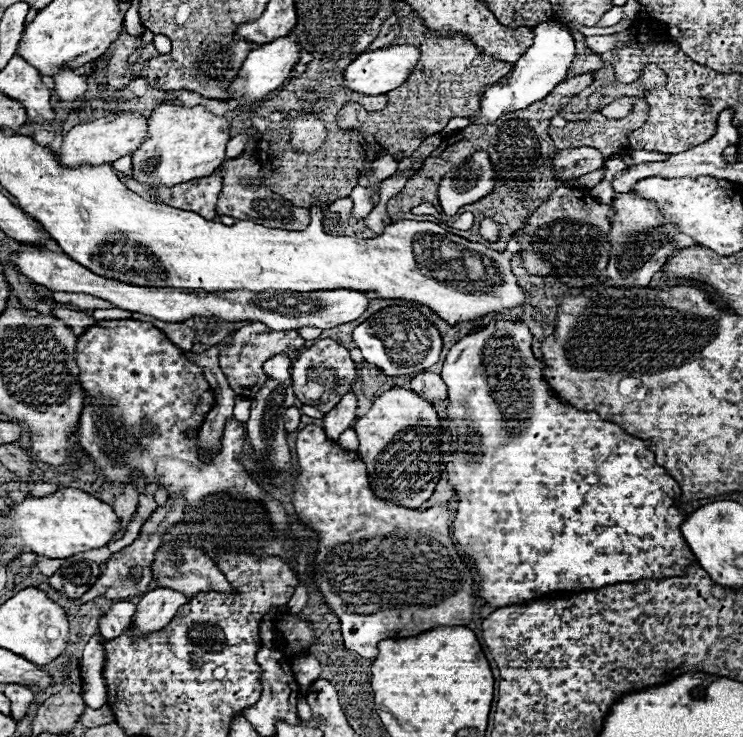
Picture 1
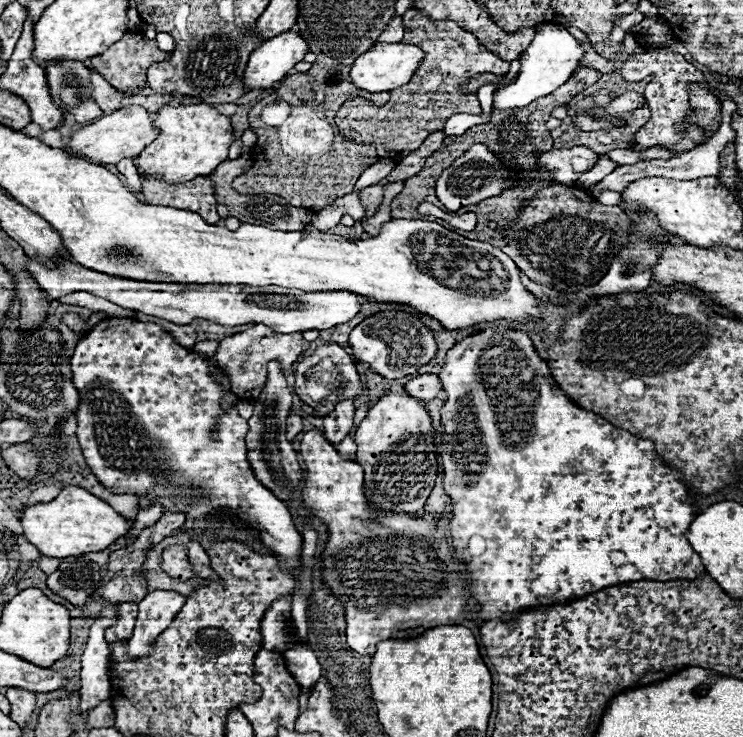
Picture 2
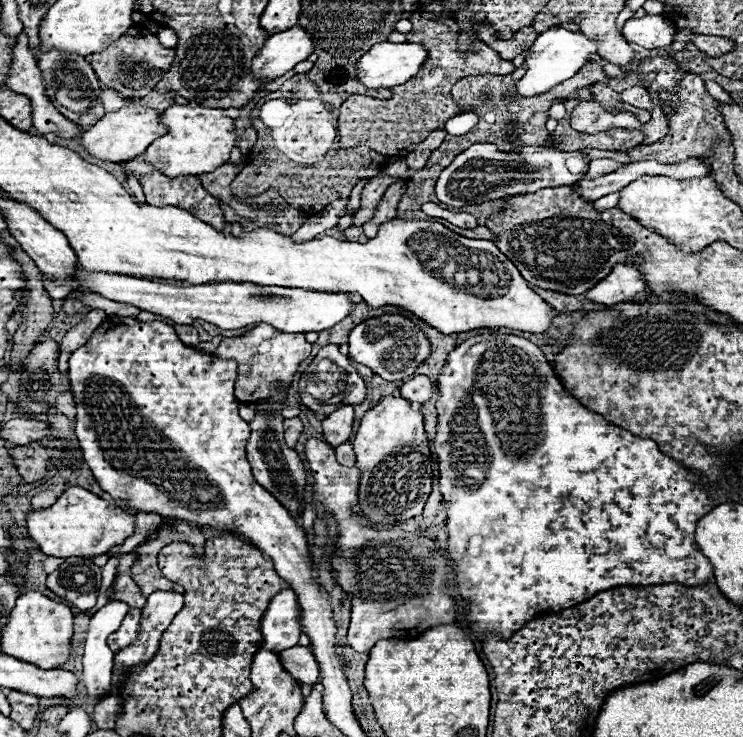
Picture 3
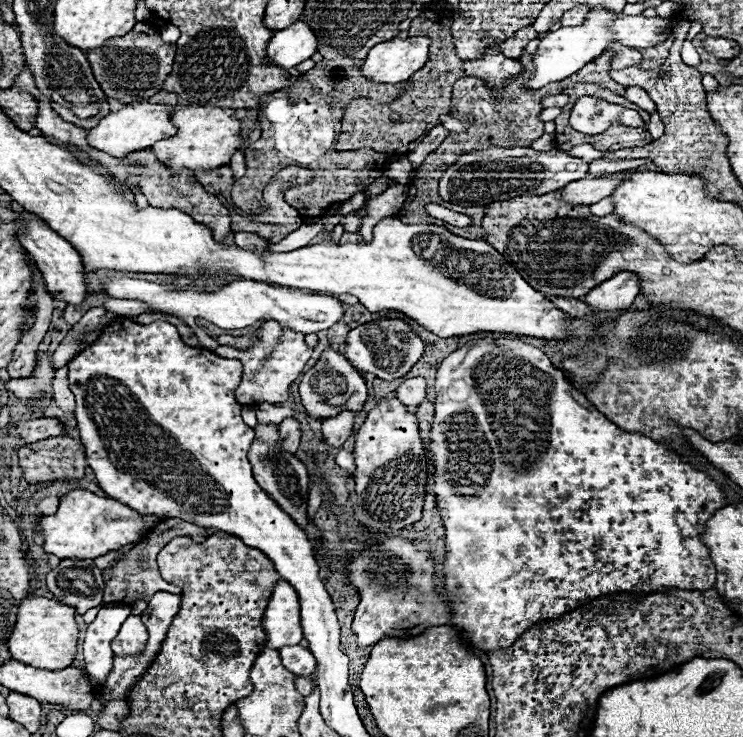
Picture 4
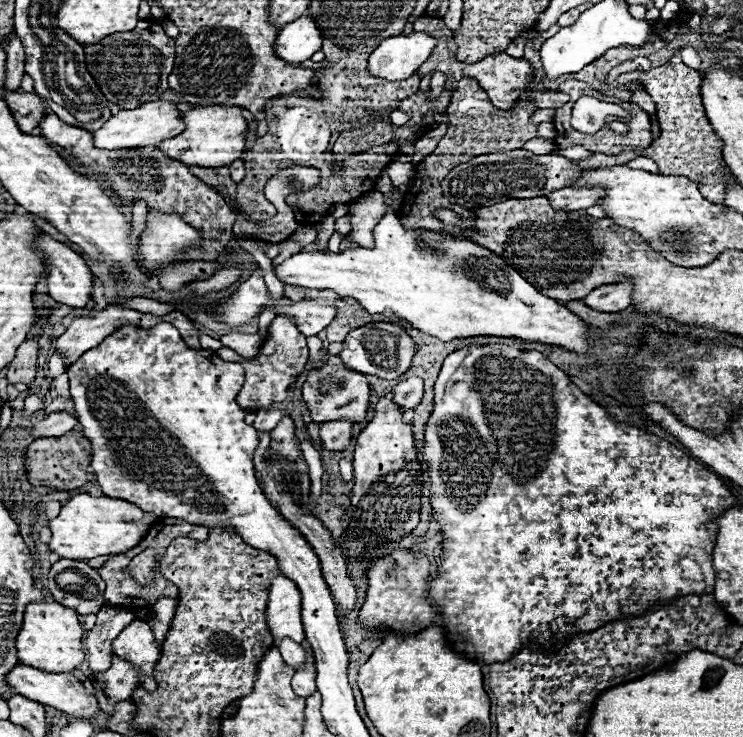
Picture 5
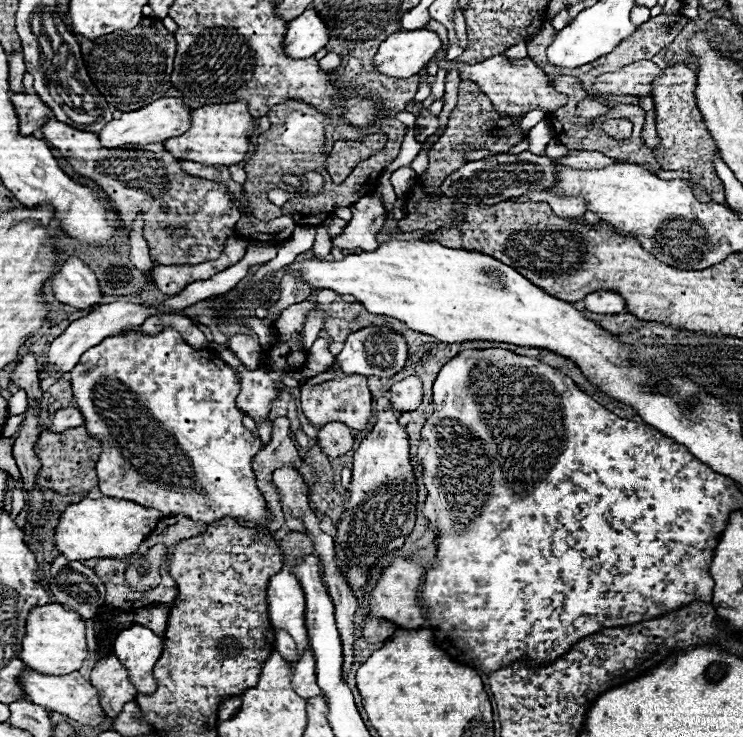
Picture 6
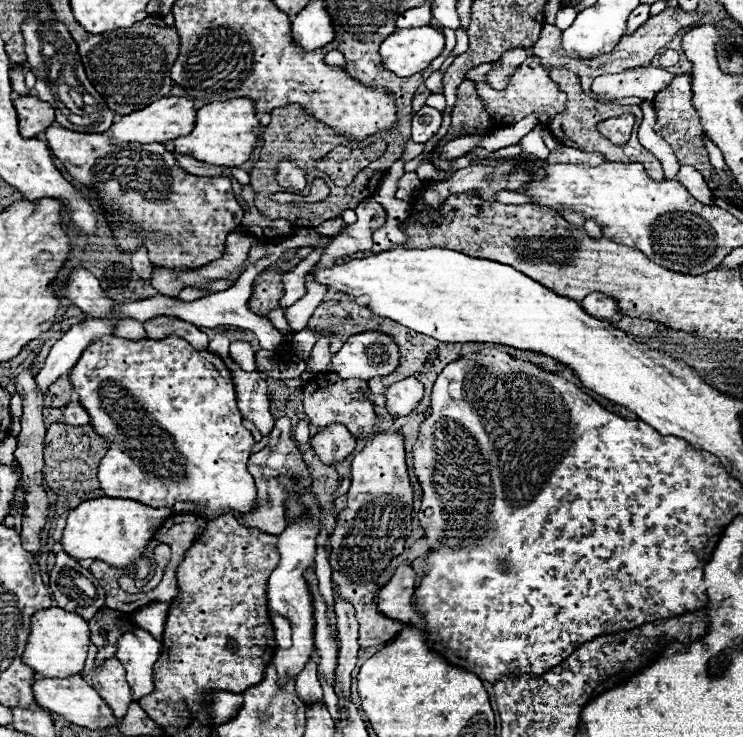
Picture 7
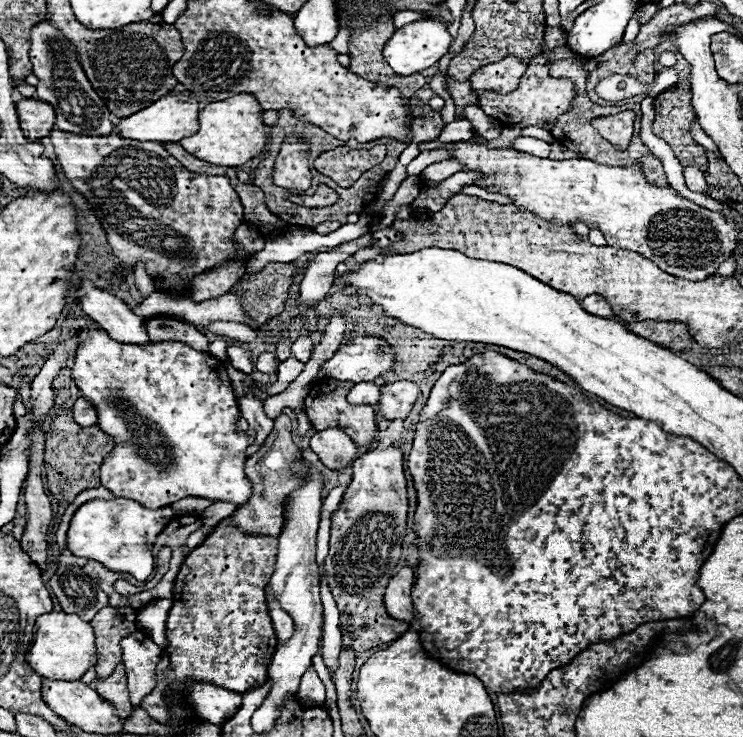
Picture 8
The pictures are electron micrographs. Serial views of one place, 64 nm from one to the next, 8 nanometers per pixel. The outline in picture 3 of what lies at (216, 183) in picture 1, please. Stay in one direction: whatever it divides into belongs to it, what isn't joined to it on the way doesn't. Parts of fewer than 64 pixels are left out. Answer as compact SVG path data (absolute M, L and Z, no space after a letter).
M138 156L134 160L128 160L126 162L126 168L130 168L132 176L136 176L142 184L142 190L144 190L144 196L146 196L146 202L152 204L152 206L180 206L192 214L196 214L200 220L208 222L210 226L214 226L216 230L224 230L226 226L226 220L224 220L224 214L220 210L220 202L218 198L214 198L212 194L208 194L200 180L196 176L180 176L180 178L166 178L164 174L160 174L158 170L154 170L152 166L148 166L144 162L144 156Z

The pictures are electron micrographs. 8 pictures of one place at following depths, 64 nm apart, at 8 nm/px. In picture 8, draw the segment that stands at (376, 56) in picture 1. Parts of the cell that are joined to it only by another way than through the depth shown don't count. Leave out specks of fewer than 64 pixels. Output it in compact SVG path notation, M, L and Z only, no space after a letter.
M426 18L412 22L410 26L398 28L390 40L384 44L384 58L390 64L390 68L400 76L410 76L416 72L422 72L436 64L444 54L448 54L448 48L452 44L450 34L446 32L446 24L438 18Z

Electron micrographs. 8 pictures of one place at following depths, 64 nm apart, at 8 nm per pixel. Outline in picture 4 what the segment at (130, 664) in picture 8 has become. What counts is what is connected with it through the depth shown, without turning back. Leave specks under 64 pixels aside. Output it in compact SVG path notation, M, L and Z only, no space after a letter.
M132 614L132 616L126 618L126 622L122 624L118 636L110 642L110 646L112 646L114 654L120 654L120 656L128 654L128 656L132 656L132 654L138 654L138 652L144 650L146 640L148 640L146 626L142 624L140 616Z

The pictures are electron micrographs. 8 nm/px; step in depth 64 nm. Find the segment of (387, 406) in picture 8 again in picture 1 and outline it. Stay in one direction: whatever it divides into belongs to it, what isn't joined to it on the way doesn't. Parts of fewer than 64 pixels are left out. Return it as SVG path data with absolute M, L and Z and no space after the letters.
M424 372L412 378L412 390L432 402L436 400L446 400L448 398L448 386L440 378L440 374L434 372Z

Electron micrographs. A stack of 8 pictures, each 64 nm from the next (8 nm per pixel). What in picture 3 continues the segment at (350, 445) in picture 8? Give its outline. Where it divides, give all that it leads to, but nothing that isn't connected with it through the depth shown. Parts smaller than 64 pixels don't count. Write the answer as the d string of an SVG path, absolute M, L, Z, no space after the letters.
M342 404L336 412L332 412L330 416L326 416L322 420L322 428L324 428L324 440L330 446L340 446L350 438L352 432L352 420L354 420L354 408Z

